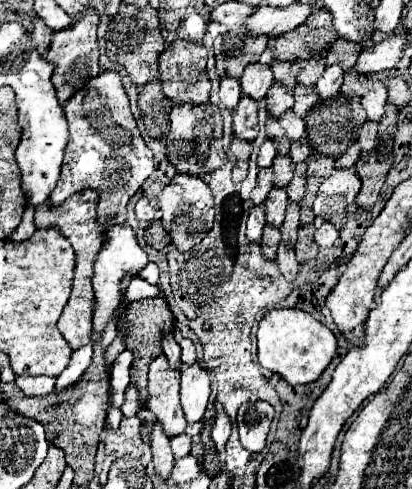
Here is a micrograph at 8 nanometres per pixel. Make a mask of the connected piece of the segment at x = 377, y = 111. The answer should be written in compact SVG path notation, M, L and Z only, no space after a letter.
M374 82L370 92L366 96L362 96L362 108L368 112L368 120L380 120L384 114L384 106L386 106L386 98L388 98L388 90L382 82Z

